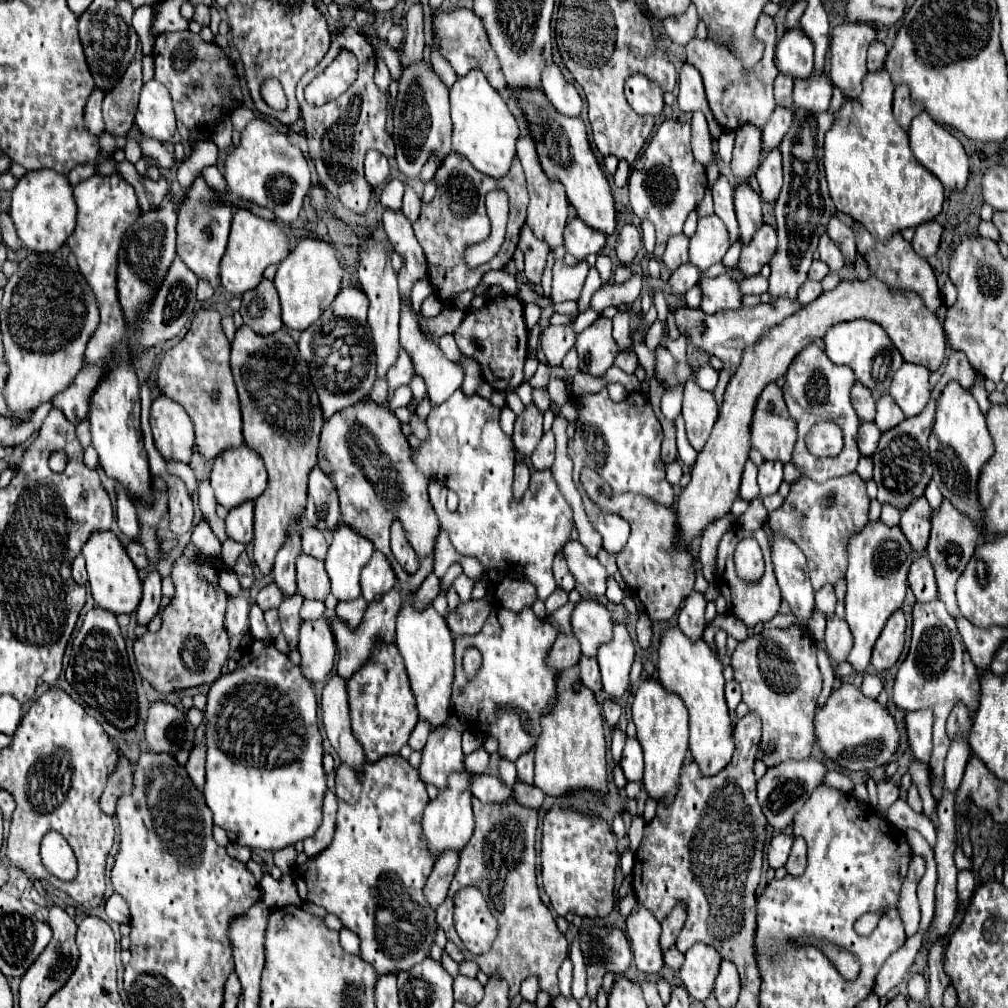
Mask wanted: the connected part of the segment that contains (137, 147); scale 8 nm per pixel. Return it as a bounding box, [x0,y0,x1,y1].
[124,123,142,163]

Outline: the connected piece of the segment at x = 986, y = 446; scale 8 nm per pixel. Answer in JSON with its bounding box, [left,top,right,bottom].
[928,381,994,523]

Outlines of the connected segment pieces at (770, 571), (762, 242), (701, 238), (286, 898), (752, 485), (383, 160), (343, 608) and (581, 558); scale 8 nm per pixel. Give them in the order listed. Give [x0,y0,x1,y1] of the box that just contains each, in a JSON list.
[[714,525,780,627],[740,225,776,277],[690,215,730,273],[252,853,302,909],[740,463,760,501],[364,149,390,187],[335,597,366,627],[562,539,608,597]]

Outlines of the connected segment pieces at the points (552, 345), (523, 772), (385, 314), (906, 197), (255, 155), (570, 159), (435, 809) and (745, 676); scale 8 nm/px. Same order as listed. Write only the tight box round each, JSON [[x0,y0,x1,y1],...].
[[542,325,576,367],[516,751,534,783],[360,239,400,379],[824,71,944,241],[224,119,310,223],[518,91,616,235],[422,773,474,861],[732,625,822,767]]

